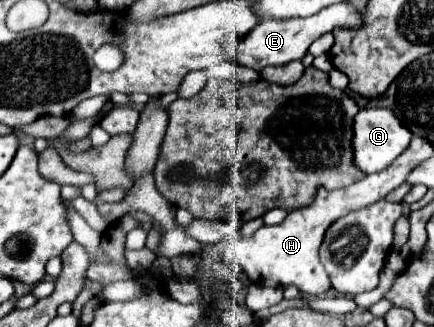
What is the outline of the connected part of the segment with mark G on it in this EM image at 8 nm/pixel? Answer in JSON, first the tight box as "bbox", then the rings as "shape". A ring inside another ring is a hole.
{"bbox":[353,107,413,173],"shape":[[[365,107],[361,109],[357,115],[355,115],[355,125],[353,125],[353,147],[355,147],[355,165],[363,171],[363,173],[377,173],[385,167],[389,167],[395,157],[399,157],[413,133],[401,125],[401,121],[395,117],[395,113],[391,109],[385,109],[385,107]]]}

